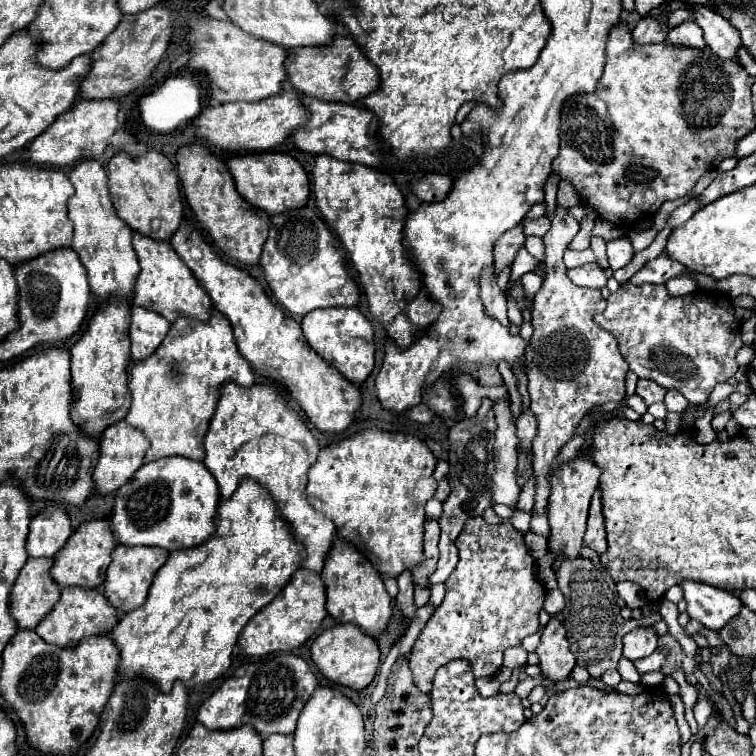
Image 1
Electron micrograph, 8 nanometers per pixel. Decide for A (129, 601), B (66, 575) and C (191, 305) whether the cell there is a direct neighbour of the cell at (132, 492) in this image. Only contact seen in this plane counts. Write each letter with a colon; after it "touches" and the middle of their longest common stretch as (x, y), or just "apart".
A: touches (147, 546)
B: touches (111, 529)
C: apart

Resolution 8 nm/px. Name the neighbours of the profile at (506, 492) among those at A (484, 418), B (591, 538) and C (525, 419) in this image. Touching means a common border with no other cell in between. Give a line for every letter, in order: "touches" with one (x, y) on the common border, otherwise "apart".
A: touches (492, 452)
B: apart
C: touches (516, 432)

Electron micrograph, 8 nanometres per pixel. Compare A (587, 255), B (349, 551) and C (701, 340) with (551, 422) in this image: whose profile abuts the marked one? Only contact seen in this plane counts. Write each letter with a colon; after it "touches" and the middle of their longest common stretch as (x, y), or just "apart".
A: touches (563, 258)
B: apart
C: touches (612, 335)

